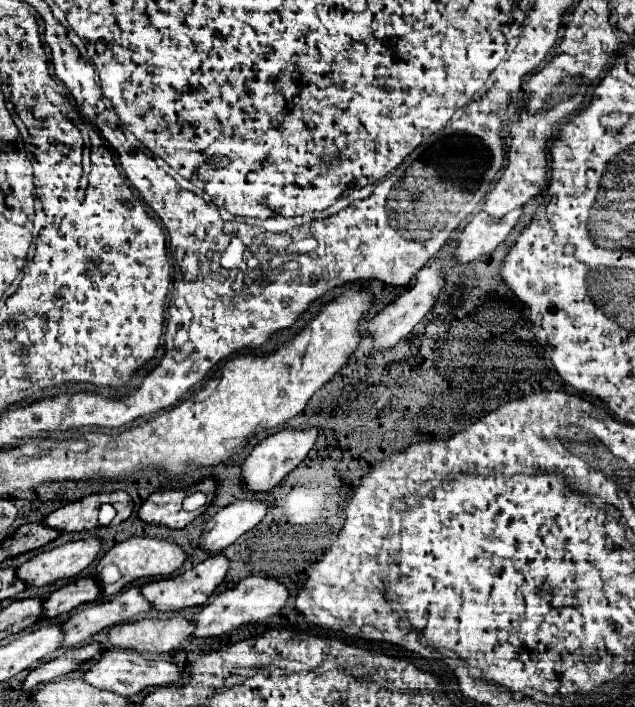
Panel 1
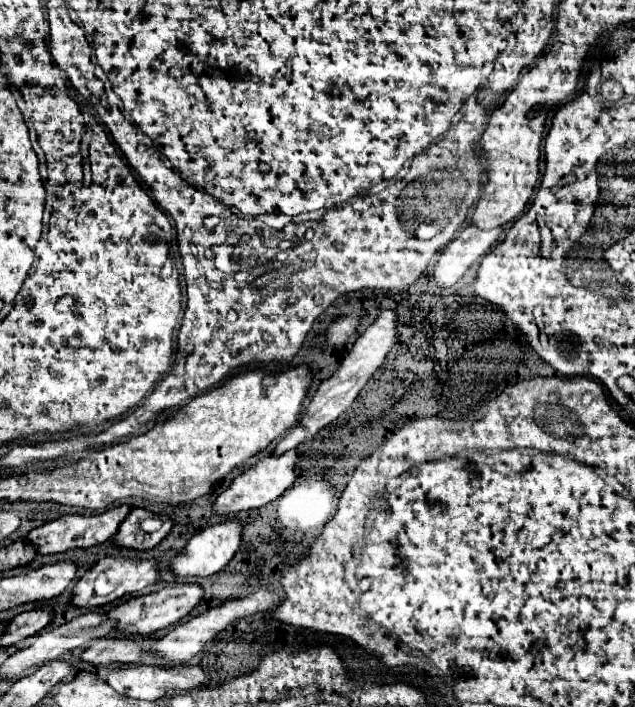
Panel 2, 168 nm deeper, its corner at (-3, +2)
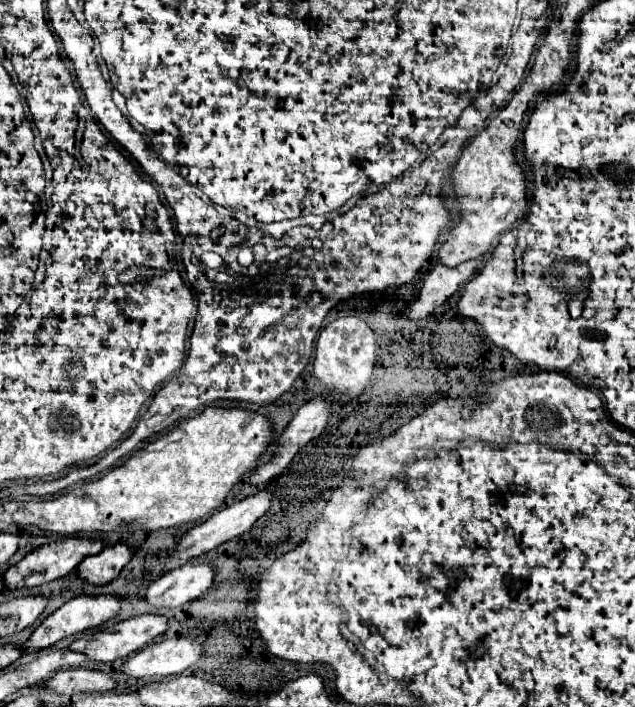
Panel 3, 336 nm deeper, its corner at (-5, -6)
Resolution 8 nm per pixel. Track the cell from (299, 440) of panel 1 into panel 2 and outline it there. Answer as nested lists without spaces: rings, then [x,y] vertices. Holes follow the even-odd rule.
[[[288,450],[280,456],[276,454],[266,454],[266,456],[260,456],[260,460],[250,466],[248,470],[244,470],[242,474],[238,474],[232,484],[216,498],[214,502],[214,510],[218,514],[226,514],[226,516],[236,516],[238,512],[244,512],[244,510],[252,510],[252,508],[260,508],[260,506],[266,506],[268,502],[276,500],[278,496],[284,494],[286,488],[290,488],[290,484],[294,484],[294,466],[298,462],[298,452],[296,450]]]

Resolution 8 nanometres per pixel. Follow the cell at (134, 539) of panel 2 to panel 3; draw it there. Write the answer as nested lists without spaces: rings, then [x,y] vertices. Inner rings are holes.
[[[126,544],[104,546],[100,554],[88,556],[76,568],[76,576],[90,584],[108,584],[110,580],[118,578],[124,564],[132,558],[134,550]]]

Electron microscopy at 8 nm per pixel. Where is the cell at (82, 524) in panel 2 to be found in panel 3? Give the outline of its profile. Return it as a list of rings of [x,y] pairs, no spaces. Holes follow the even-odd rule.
[[[64,538],[60,542],[44,544],[38,550],[30,552],[22,562],[18,562],[16,566],[6,570],[6,574],[4,574],[4,588],[8,588],[8,590],[32,588],[32,586],[40,586],[40,584],[58,580],[58,578],[70,574],[86,556],[94,556],[100,550],[102,550],[102,542],[100,540],[88,540],[88,538]]]

